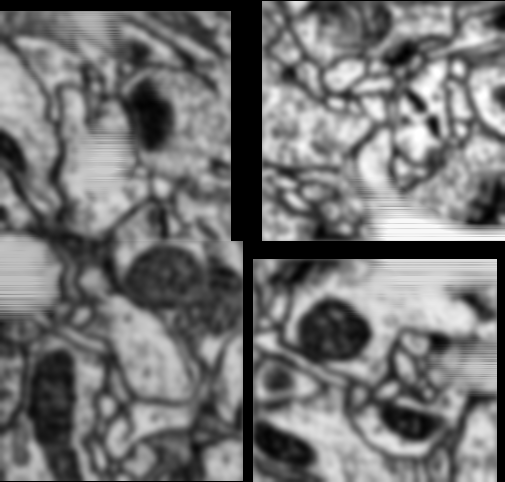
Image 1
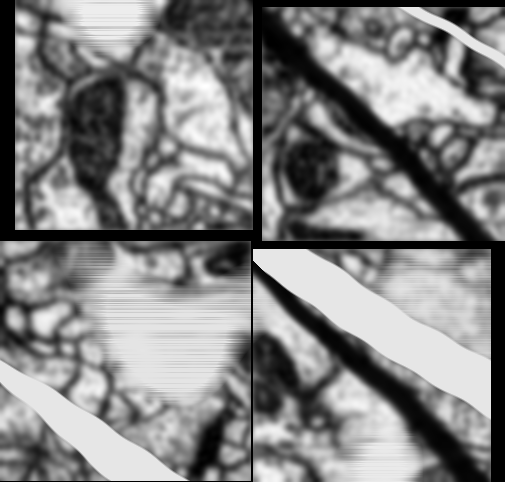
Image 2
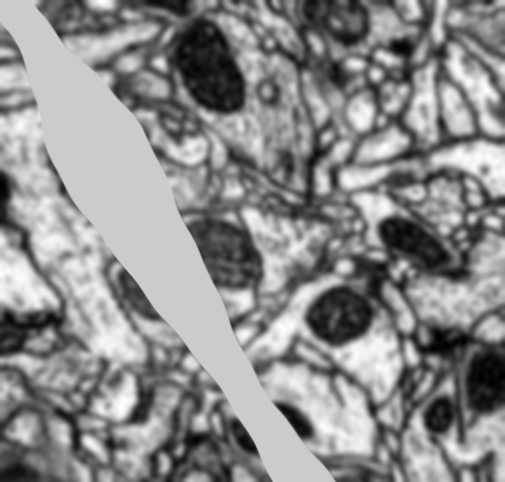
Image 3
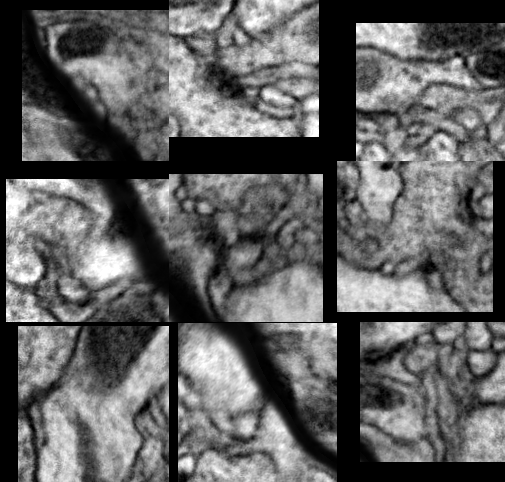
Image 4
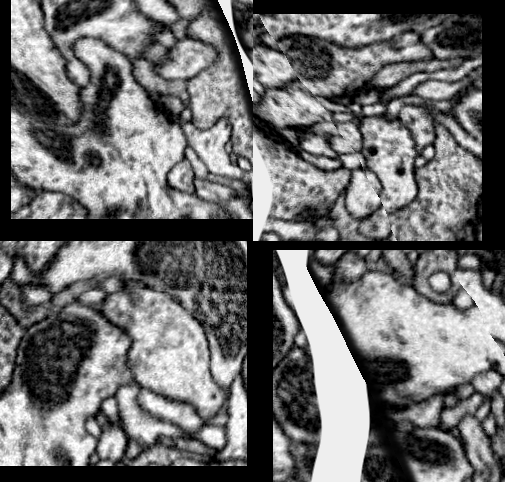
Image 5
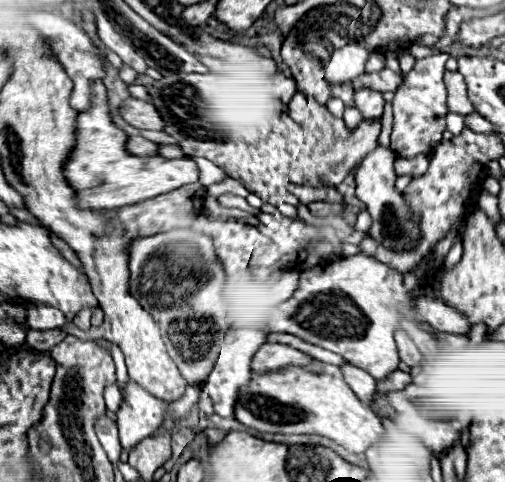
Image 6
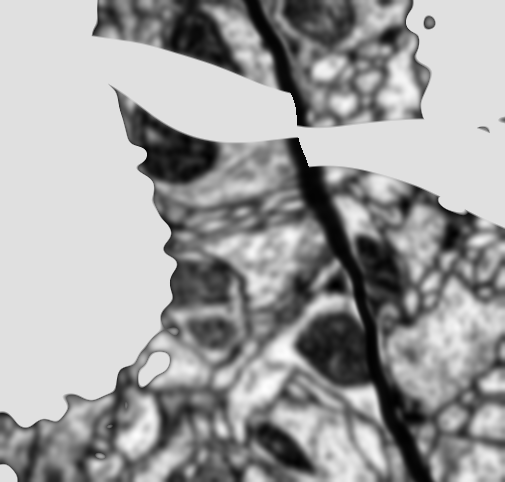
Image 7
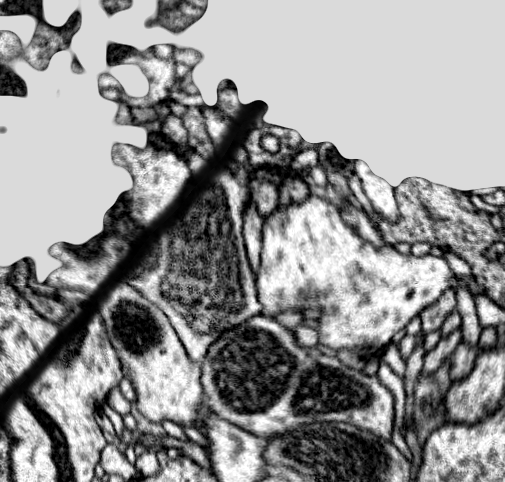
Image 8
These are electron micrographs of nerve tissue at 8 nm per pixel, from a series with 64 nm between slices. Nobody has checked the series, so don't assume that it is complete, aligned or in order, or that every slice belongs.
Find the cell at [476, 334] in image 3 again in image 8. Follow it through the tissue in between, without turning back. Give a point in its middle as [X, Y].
[461, 362]

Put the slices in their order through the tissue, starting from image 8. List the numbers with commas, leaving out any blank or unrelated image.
8, 4, 5, 2, 1, 6, 7, 3

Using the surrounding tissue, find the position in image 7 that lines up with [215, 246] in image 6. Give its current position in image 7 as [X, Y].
[211, 257]

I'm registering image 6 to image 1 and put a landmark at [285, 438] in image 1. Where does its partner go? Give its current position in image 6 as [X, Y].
[292, 407]

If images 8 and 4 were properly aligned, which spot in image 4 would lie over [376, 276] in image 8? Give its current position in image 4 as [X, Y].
[349, 299]

